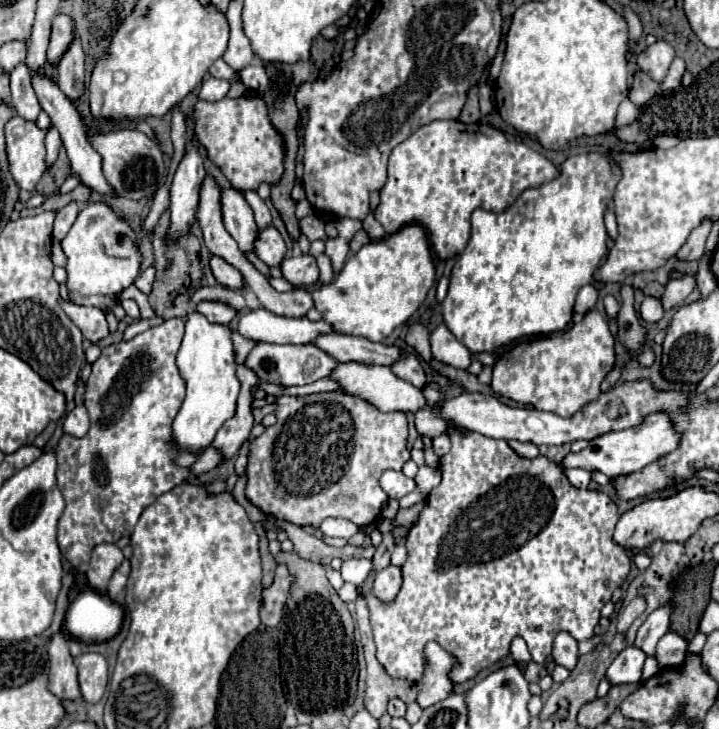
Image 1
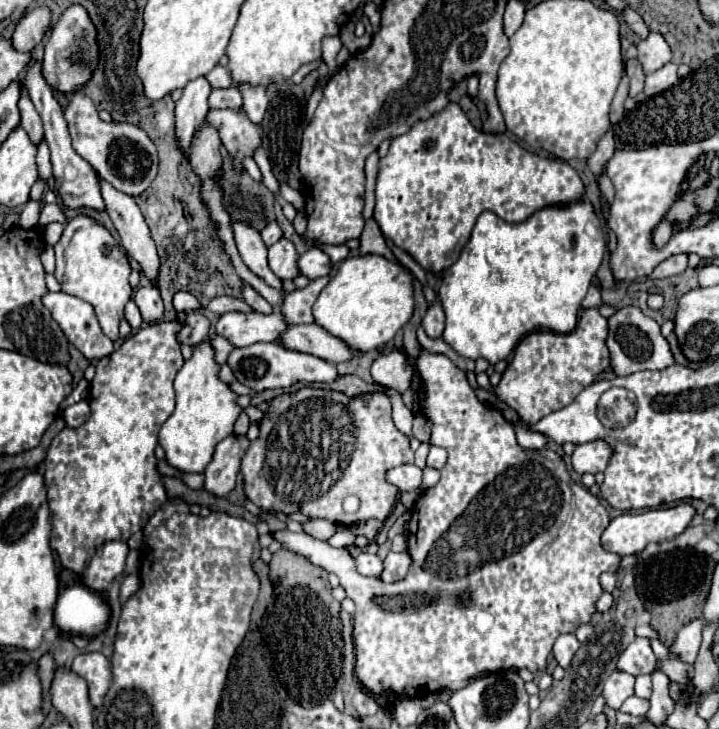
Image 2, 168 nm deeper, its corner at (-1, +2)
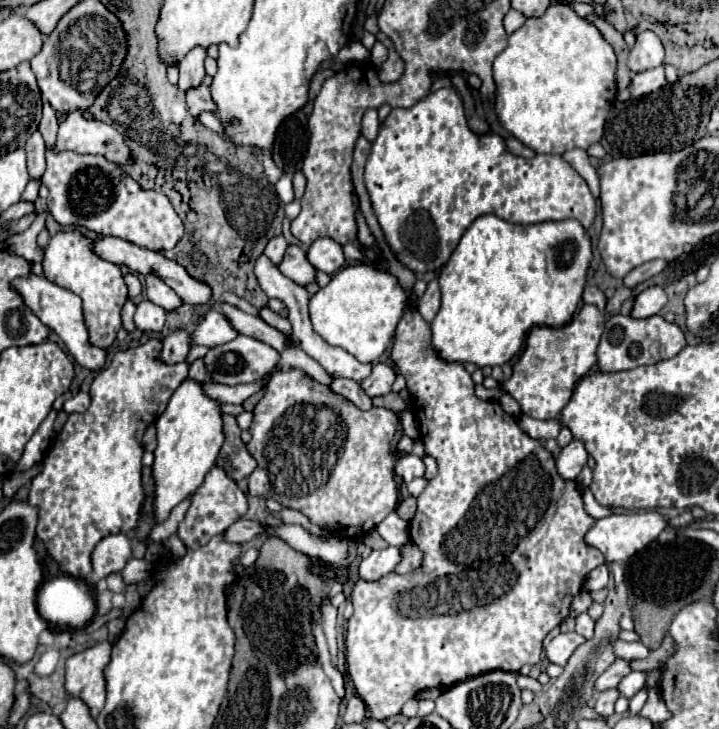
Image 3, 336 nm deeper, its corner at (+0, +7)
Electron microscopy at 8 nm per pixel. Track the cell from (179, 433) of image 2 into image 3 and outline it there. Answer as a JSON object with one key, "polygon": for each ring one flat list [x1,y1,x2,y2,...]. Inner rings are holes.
{"polygon":[[186,378,172,394,166,410,156,420,158,446,154,450,152,474,156,480,156,518,164,522,170,510,186,496,194,494,202,484,206,472,214,466,224,442,220,402,206,396,198,380]]}

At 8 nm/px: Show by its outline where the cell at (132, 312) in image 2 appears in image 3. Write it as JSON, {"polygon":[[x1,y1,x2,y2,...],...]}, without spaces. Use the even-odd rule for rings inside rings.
{"polygon":[[128,300,122,308,122,324,128,332,132,332,136,326,134,326,134,310,136,310,136,304,132,300]]}

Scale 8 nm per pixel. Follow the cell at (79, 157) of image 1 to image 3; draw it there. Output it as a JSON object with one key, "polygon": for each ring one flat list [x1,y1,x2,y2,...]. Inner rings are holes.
{"polygon":[[144,276,144,278,146,278,146,294,154,304,162,306,164,310,174,310,182,304,180,296,176,296,176,292,172,292,172,288,168,288,168,284,160,280,160,276]]}

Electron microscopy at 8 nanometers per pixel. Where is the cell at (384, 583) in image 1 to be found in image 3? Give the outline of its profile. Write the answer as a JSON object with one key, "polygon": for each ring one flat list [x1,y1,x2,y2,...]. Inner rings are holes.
{"polygon":[[408,542,406,546,402,546,402,560,400,560,400,564,394,568,394,572,398,572,398,574,408,574,408,572,416,570,416,568,420,566,420,562,422,562,422,552,418,550,416,544]]}

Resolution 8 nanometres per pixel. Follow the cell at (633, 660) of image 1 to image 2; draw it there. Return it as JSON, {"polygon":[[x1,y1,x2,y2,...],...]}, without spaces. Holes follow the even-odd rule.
{"polygon":[[615,671,603,685,603,697,605,697,607,707,619,709,623,701,633,695,633,685,635,685,635,677]]}

